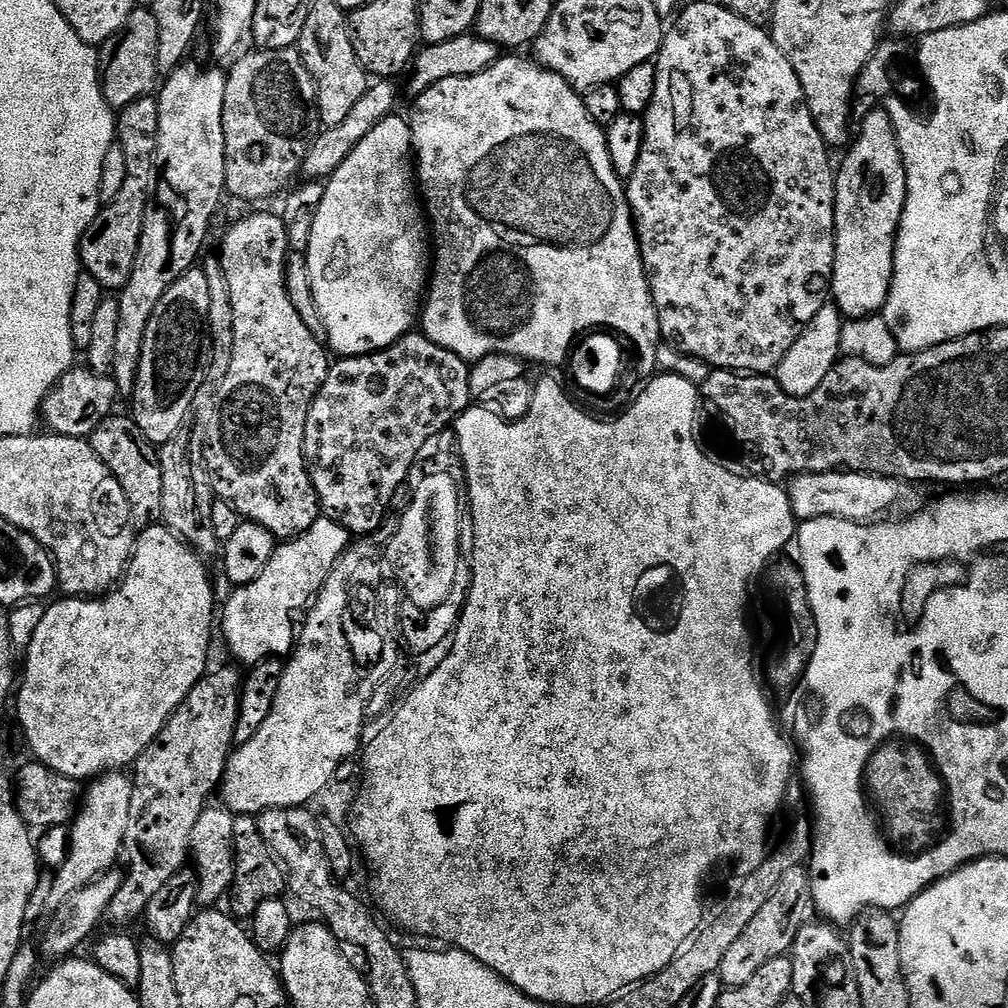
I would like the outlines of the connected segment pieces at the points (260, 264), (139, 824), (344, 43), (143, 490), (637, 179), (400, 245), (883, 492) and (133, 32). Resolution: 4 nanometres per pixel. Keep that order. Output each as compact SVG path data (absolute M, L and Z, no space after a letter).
M256 212L253 216L244 216L228 233L224 236L224 241L220 244L218 257L222 264L222 268L226 272L227 282L230 286L230 303L233 306L234 314L234 348L233 362L230 364L229 374L226 375L225 381L222 382L220 388L220 407L218 409L218 432L220 428L220 445L210 452L210 471L212 478L212 491L219 499L230 502L234 506L236 513L245 521L252 521L258 526L265 527L277 541L295 540L297 536L301 536L306 530L310 530L310 526L314 526L316 520L321 519L320 499L312 485L312 479L308 473L308 467L304 461L304 439L306 438L306 414L310 410L310 406L314 402L314 398L318 394L318 390L322 386L322 382L326 382L326 374L330 367L329 353L326 351L325 345L318 339L314 338L314 334L310 334L310 330L306 326L306 322L302 322L302 318L298 318L298 310L294 310L294 306L290 302L290 298L286 294L286 282L284 281L284 267L288 261L290 249L288 239L286 238L286 226L284 225L283 215L272 212Z
M213 667L211 671L209 671L202 679L198 681L198 683L194 686L194 690L190 690L190 694L188 697L180 703L178 706L178 710L175 712L174 715L171 716L168 720L168 724L165 728L158 734L158 738L154 738L154 742L150 742L150 746L143 754L141 754L138 759L136 759L135 765L134 765L134 771L131 773L132 778L132 797L130 798L130 822L126 822L126 838L124 839L124 851L123 855L125 857L132 856L132 865L128 868L128 876L127 872L126 875L121 879L120 882L120 889L118 890L118 894L114 894L114 898L110 902L110 906L108 907L106 916L107 919L110 921L113 920L113 925L116 926L128 926L124 924L132 924L135 922L135 920L139 921L141 917L143 917L144 911L148 908L148 903L150 902L150 898L154 898L154 894L158 894L158 890L162 890L162 886L166 886L166 882L170 882L170 878L174 878L174 874L178 874L180 871L184 869L184 867L189 863L190 860L190 853L192 850L192 843L190 842L190 834L194 834L194 825L197 824L198 818L203 814L204 809L209 807L210 800L208 800L208 795L215 793L217 789L220 787L220 781L224 779L224 771L226 770L226 766L228 765L228 758L232 755L234 751L234 730L236 729L236 723L238 722L238 718L240 717L240 685L242 683L242 672L239 667L236 668L216 668Z
M334 2L313 7L300 35L298 51L304 59L306 70L310 70L316 83L321 125L324 128L338 126L338 122L345 121L350 110L354 110L354 106L362 102L362 94L366 94L370 87L369 73L365 72L354 54L354 46L348 33L348 16L344 9Z
M113 414L98 425L90 437L94 454L106 462L108 469L118 478L118 486L122 486L122 494L126 494L126 502L130 502L132 523L137 529L150 528L164 519L162 510L162 466L157 445L151 444L142 434L131 415Z
M714 2L708 4L692 4L688 9L675 17L676 25L669 27L664 34L664 45L660 48L660 54L656 57L656 73L658 82L654 86L654 98L650 102L647 112L643 113L644 122L644 141L642 142L642 154L638 154L638 166L634 169L634 174L626 182L626 191L628 194L628 205L632 207L632 222L636 226L636 241L640 243L640 257L644 263L644 269L648 275L648 285L652 291L652 301L658 314L660 323L660 335L663 343L672 348L677 348L682 354L690 354L716 370L726 372L738 372L741 374L772 374L775 373L777 366L786 358L786 350L794 346L794 338L802 334L802 330L822 310L822 306L829 303L830 289L832 287L832 271L834 270L834 254L836 253L836 172L834 171L834 160L830 155L830 149L824 143L822 134L818 134L818 126L814 126L814 118L806 106L806 98L802 94L802 82L798 82L798 74L794 74L794 66L778 50L778 46L772 40L771 31L765 30L761 25L750 22Z
M400 114L387 116L358 146L352 148L351 154L338 166L338 170L329 176L324 189L326 198L322 198L322 206L318 206L318 214L314 218L314 230L310 230L310 246L306 253L310 266L310 282L314 290L314 302L318 302L318 314L322 314L324 329L328 335L326 344L337 357L368 356L371 352L381 352L396 344L402 337L408 335L417 327L418 317L422 312L422 301L426 296L426 289L430 284L430 224L426 219L425 209L422 207L421 197L418 195L418 172L414 167L414 149L412 146L412 126Z
M801 472L791 477L786 491L797 521L837 516L843 520L876 522L904 496L905 485L888 476L873 476L870 472Z
M133 7L122 30L118 30L118 34L114 34L102 45L99 54L102 94L112 109L125 108L138 98L153 95L162 74L158 70L158 18L154 18L151 7Z

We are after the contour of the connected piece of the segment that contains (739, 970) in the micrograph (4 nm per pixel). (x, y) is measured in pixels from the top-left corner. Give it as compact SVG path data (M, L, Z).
M797 866L790 869L783 876L778 890L774 890L772 897L766 901L766 906L758 910L758 915L746 925L746 930L742 930L741 936L730 945L728 953L722 957L718 975L725 989L746 986L746 982L750 982L750 978L754 978L754 974L758 974L758 970L766 966L766 962L789 955L802 926L816 915L812 877L808 875L807 867Z

